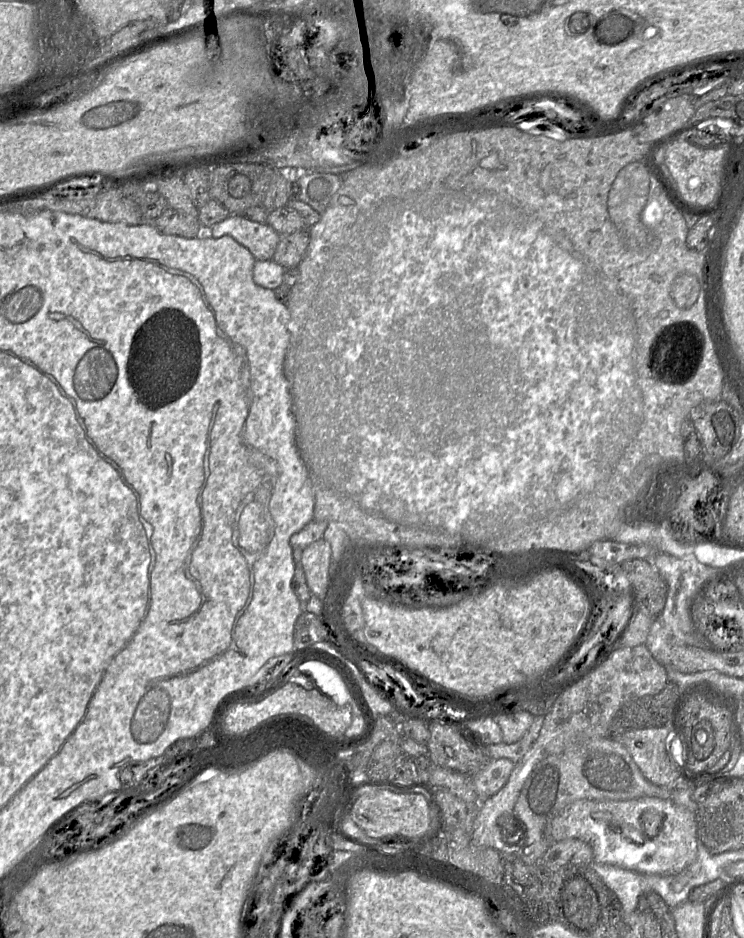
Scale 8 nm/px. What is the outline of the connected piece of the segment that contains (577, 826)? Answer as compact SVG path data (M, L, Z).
M640 797L620 801L581 799L550 821L552 843L579 839L592 847L593 859L643 874L673 875L692 864L697 855L695 812L670 799Z

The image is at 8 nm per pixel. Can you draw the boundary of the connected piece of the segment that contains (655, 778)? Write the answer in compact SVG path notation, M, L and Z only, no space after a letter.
M671 724L627 731L620 736L620 742L651 783L660 787L671 787L680 778L680 770L687 761L687 748L682 735L678 735Z

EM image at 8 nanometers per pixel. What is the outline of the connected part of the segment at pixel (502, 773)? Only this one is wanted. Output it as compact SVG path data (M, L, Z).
M490 759L489 763L472 775L479 801L496 794L508 781L515 764L507 759Z

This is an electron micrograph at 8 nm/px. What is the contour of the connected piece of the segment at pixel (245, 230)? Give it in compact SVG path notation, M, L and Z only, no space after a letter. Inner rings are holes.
M235 214L204 229L204 232L213 238L232 237L246 247L256 260L272 260L281 237L268 223L255 222Z

